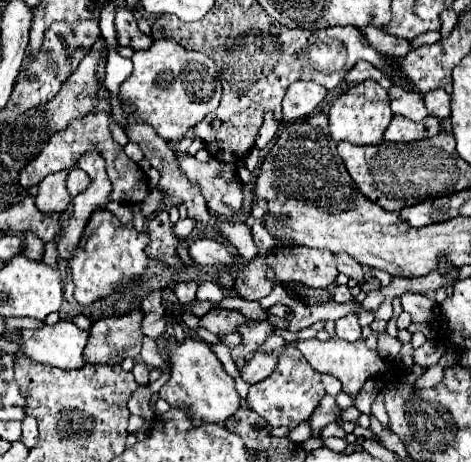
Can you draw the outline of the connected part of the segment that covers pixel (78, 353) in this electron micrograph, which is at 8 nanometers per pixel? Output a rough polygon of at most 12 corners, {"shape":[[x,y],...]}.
{"shape":[[71,320],[21,332],[23,354],[83,368],[89,332]]}

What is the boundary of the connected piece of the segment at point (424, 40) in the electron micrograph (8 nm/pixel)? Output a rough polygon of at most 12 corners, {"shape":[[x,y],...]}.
{"shape":[[439,32],[421,34],[411,40],[411,48],[435,44],[441,40]]}

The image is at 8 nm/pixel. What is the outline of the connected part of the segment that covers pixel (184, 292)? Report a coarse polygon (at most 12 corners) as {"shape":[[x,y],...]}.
{"shape":[[179,282],[173,292],[181,304],[195,302],[197,284]]}

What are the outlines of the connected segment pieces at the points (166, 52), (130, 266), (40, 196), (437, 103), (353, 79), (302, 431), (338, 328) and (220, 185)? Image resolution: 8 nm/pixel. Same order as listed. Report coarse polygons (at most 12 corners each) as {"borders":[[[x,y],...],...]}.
{"borders":[[[173,40],[133,54],[119,94],[175,142],[221,100],[213,60]],[[93,212],[69,262],[77,304],[139,280],[147,232]],[[67,170],[49,174],[39,184],[35,206],[59,214],[71,202]],[[443,88],[423,94],[431,116],[449,118],[449,94]],[[365,60],[357,62],[343,78],[343,84],[375,80],[385,90],[389,78]],[[307,422],[287,434],[295,444],[311,438],[311,428]],[[357,314],[335,322],[335,334],[343,340],[359,340]],[[177,154],[191,184],[199,184],[207,208],[219,216],[239,216],[242,182],[235,166],[199,162]]]}

